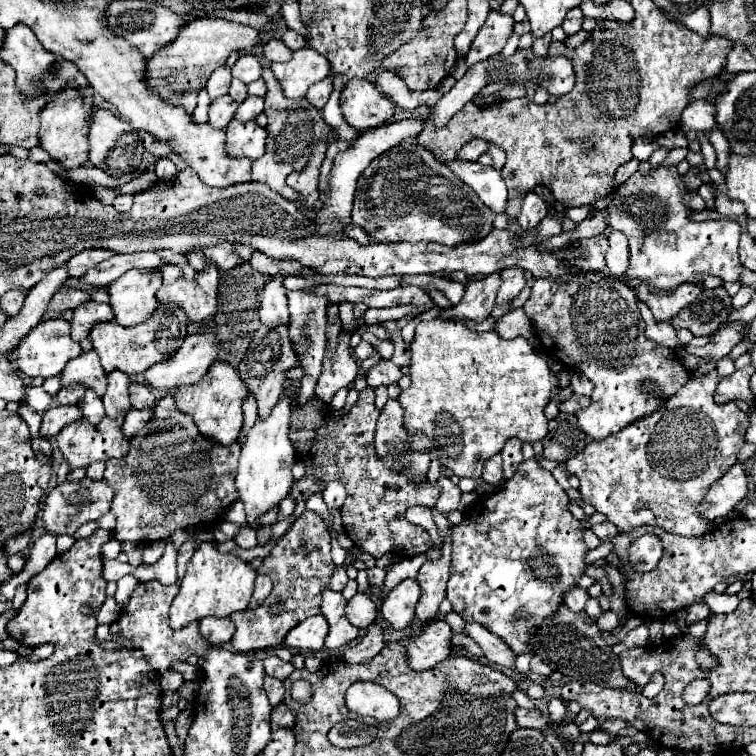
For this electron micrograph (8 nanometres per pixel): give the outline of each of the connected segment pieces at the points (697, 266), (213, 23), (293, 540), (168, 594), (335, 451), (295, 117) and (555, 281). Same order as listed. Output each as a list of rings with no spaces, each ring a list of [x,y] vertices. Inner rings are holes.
[[[665,164],[651,168],[647,174],[635,172],[627,182],[619,184],[611,194],[611,202],[607,206],[607,226],[611,230],[623,232],[629,240],[629,268],[625,276],[645,282],[651,292],[673,290],[685,282],[703,284],[705,274],[719,276],[723,282],[739,280],[741,274],[741,262],[737,254],[739,230],[741,230],[739,224],[735,220],[693,222],[689,218],[691,208],[683,200],[685,194],[691,194],[691,190],[687,190],[683,176],[677,172],[675,166],[665,166]]]
[[[195,18],[191,22],[183,24],[183,30],[179,30],[179,38],[175,42],[169,42],[167,46],[161,46],[149,60],[147,60],[147,86],[155,90],[165,102],[183,102],[187,114],[193,112],[197,104],[197,94],[205,86],[209,74],[225,64],[231,52],[235,50],[249,50],[259,44],[259,30],[229,22],[225,18]]]
[[[305,510],[291,524],[287,534],[273,546],[271,554],[265,558],[263,566],[259,568],[259,574],[267,574],[273,580],[273,590],[267,596],[267,600],[255,610],[243,610],[231,614],[231,620],[235,622],[237,628],[231,638],[233,648],[237,652],[249,652],[259,648],[279,646],[285,634],[293,626],[297,626],[309,616],[319,614],[319,602],[321,602],[319,594],[323,588],[329,586],[333,570],[335,564],[331,560],[331,538],[325,528],[325,522],[315,512]]]
[[[157,580],[149,582],[139,582],[131,594],[131,600],[127,608],[123,610],[119,617],[121,626],[121,636],[133,640],[135,648],[141,648],[147,662],[157,670],[165,672],[169,670],[173,660],[187,660],[187,656],[203,656],[209,650],[209,642],[199,634],[199,622],[187,624],[183,630],[171,630],[169,626],[169,606],[173,596],[177,594],[177,588],[163,586]]]
[[[365,388],[359,394],[359,400],[355,402],[355,406],[349,410],[349,414],[345,414],[343,418],[337,418],[339,412],[329,412],[327,404],[321,404],[315,396],[301,406],[299,410],[295,408],[295,400],[293,400],[293,412],[291,412],[291,430],[289,430],[289,438],[299,454],[299,458],[303,458],[305,462],[305,475],[291,486],[291,496],[295,500],[306,501],[313,492],[321,490],[325,482],[329,480],[339,480],[345,484],[347,488],[347,500],[341,506],[341,518],[343,518],[343,526],[347,536],[353,540],[353,544],[357,548],[361,548],[363,552],[371,554],[373,558],[381,558],[383,554],[391,552],[397,554],[401,558],[413,558],[419,554],[425,554],[431,548],[431,538],[427,534],[427,530],[423,530],[421,526],[415,526],[411,522],[405,520],[405,510],[409,506],[435,506],[439,494],[441,494],[441,486],[439,482],[413,482],[409,480],[403,472],[395,472],[391,468],[385,466],[385,462],[375,454],[375,444],[373,444],[373,436],[375,436],[377,418],[379,418],[380,410],[375,408],[373,404],[373,388]]]
[[[268,64],[263,65],[262,78],[267,86],[267,94],[265,94],[265,116],[269,118],[267,124],[267,150],[261,158],[253,160],[251,166],[251,178],[257,182],[265,182],[271,190],[279,192],[281,196],[297,202],[299,206],[305,206],[303,196],[293,190],[291,186],[287,186],[287,176],[291,172],[299,172],[303,170],[303,166],[307,166],[307,158],[311,158],[311,150],[315,148],[317,142],[323,140],[325,130],[329,128],[327,122],[323,120],[321,112],[311,106],[305,98],[299,100],[289,100],[283,96],[279,82],[275,80],[275,76]]]
[[[607,272],[573,274],[565,282],[563,278],[535,278],[531,296],[523,308],[529,320],[533,322],[543,346],[555,350],[555,356],[563,364],[573,366],[593,382],[595,388],[591,394],[591,404],[575,412],[579,426],[591,438],[603,440],[609,434],[619,432],[633,420],[655,412],[669,396],[673,396],[689,380],[689,370],[683,368],[679,358],[675,358],[673,350],[645,338],[645,326],[641,320],[641,312],[637,308],[635,292],[625,282]]]

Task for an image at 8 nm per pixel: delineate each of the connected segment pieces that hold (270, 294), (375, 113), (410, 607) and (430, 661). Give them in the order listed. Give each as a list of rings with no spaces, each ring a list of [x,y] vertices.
[[[271,276],[265,286],[265,304],[259,306],[259,318],[267,326],[277,324],[289,324],[289,312],[287,312],[287,288],[283,286],[283,276]]]
[[[353,78],[341,92],[341,112],[355,130],[375,128],[393,118],[393,102],[381,94],[371,80]]]
[[[403,580],[381,602],[381,616],[395,628],[407,628],[413,622],[421,588],[417,580]]]
[[[427,622],[427,626],[413,630],[403,638],[407,650],[407,664],[413,670],[429,670],[451,654],[451,628],[441,622]]]

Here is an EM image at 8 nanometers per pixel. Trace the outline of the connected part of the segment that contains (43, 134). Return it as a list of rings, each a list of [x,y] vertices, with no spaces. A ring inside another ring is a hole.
[[[67,86],[61,90],[41,112],[41,128],[39,128],[39,148],[43,148],[53,160],[57,160],[63,168],[77,168],[83,166],[87,160],[87,114],[93,108],[91,96],[81,94],[77,88]]]

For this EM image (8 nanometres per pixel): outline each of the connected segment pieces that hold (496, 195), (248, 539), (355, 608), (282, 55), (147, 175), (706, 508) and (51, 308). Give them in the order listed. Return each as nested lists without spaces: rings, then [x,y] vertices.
[[[453,158],[445,164],[459,180],[463,180],[477,192],[477,196],[483,200],[487,208],[491,208],[497,214],[505,212],[507,186],[495,168],[481,166],[479,162],[463,162],[459,158]]]
[[[241,526],[241,530],[239,530],[237,536],[235,536],[235,542],[237,542],[241,548],[253,548],[253,546],[257,546],[257,532],[255,532],[253,528]]]
[[[357,592],[345,606],[345,614],[349,622],[357,628],[367,628],[377,618],[377,604],[371,600],[369,594]]]
[[[273,38],[263,46],[263,56],[267,62],[285,62],[287,58],[291,58],[291,50],[281,40]]]
[[[145,170],[145,172],[141,172],[141,174],[137,174],[133,180],[129,180],[127,184],[115,188],[115,192],[119,192],[119,194],[121,194],[121,192],[123,192],[123,194],[139,194],[139,192],[143,192],[143,190],[149,190],[157,180],[159,180],[159,178],[157,178],[157,174],[155,174],[153,170]]]
[[[737,460],[735,466],[731,466],[731,470],[727,470],[727,474],[723,474],[723,478],[715,482],[715,486],[711,486],[703,504],[699,506],[699,512],[709,520],[727,516],[727,512],[733,510],[745,498],[745,494],[747,494],[747,474],[743,464]]]
[[[61,288],[49,302],[47,306],[47,314],[43,316],[43,320],[49,320],[49,318],[61,318],[61,314],[65,310],[73,310],[75,306],[83,304],[91,300],[89,298],[89,292],[85,290],[77,290],[77,288]]]

